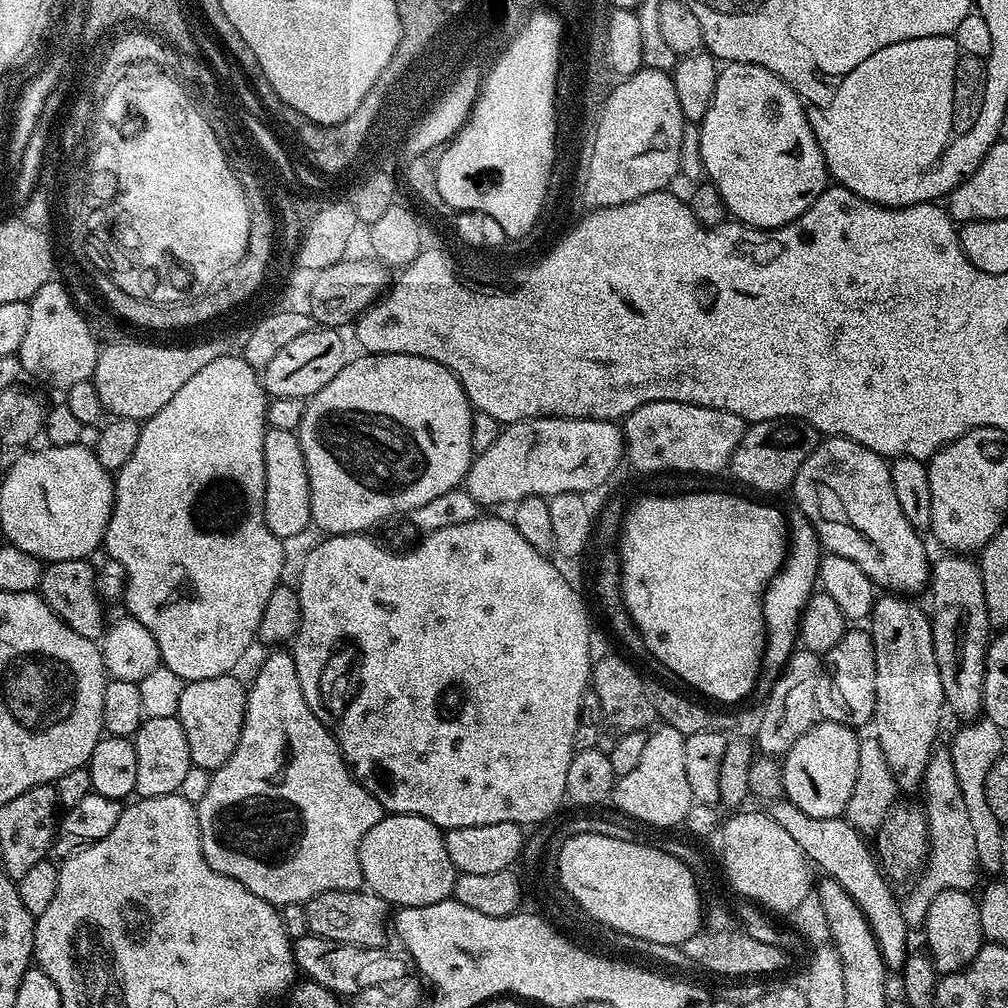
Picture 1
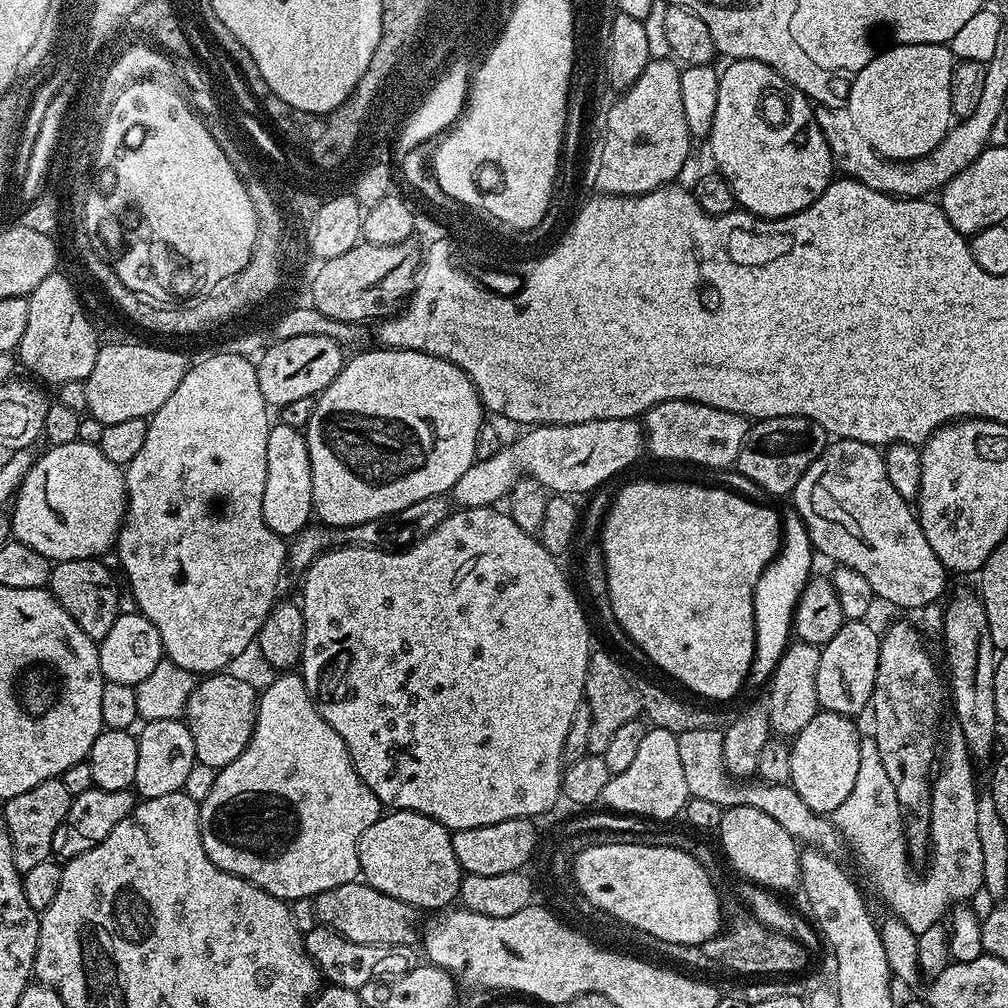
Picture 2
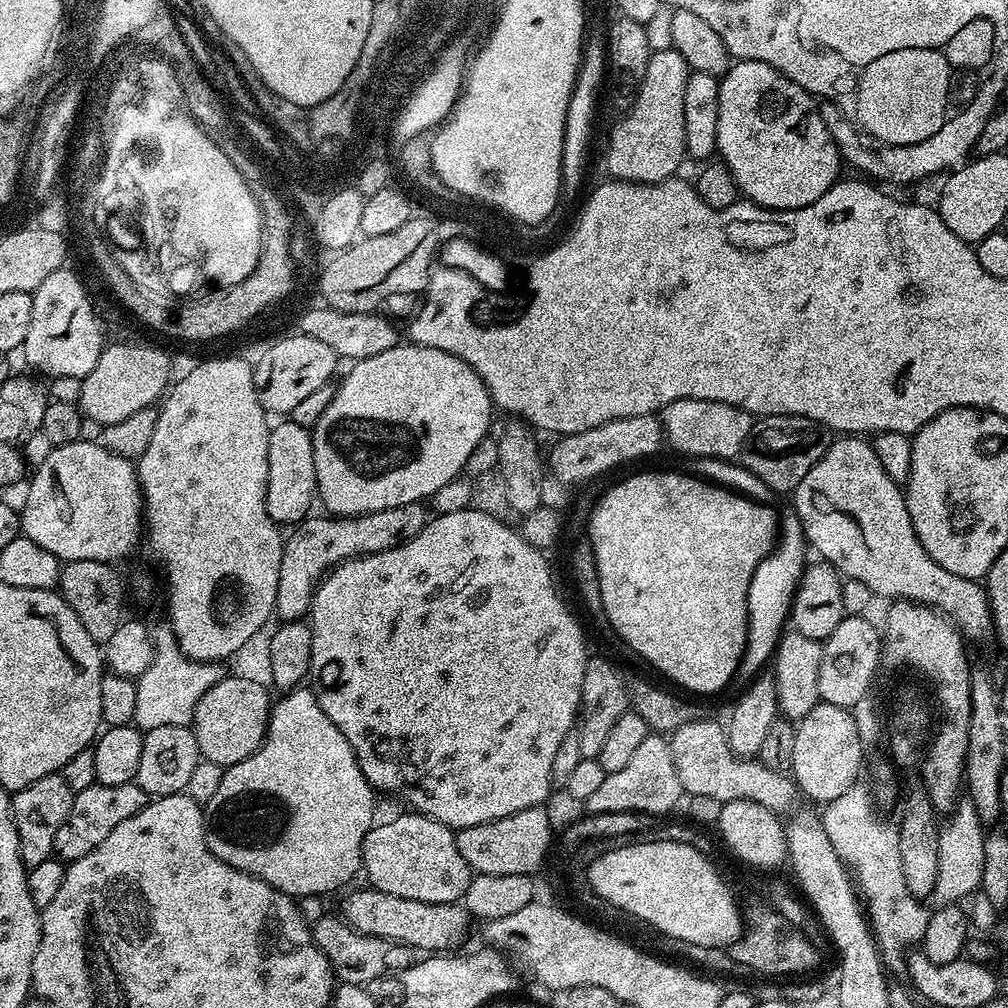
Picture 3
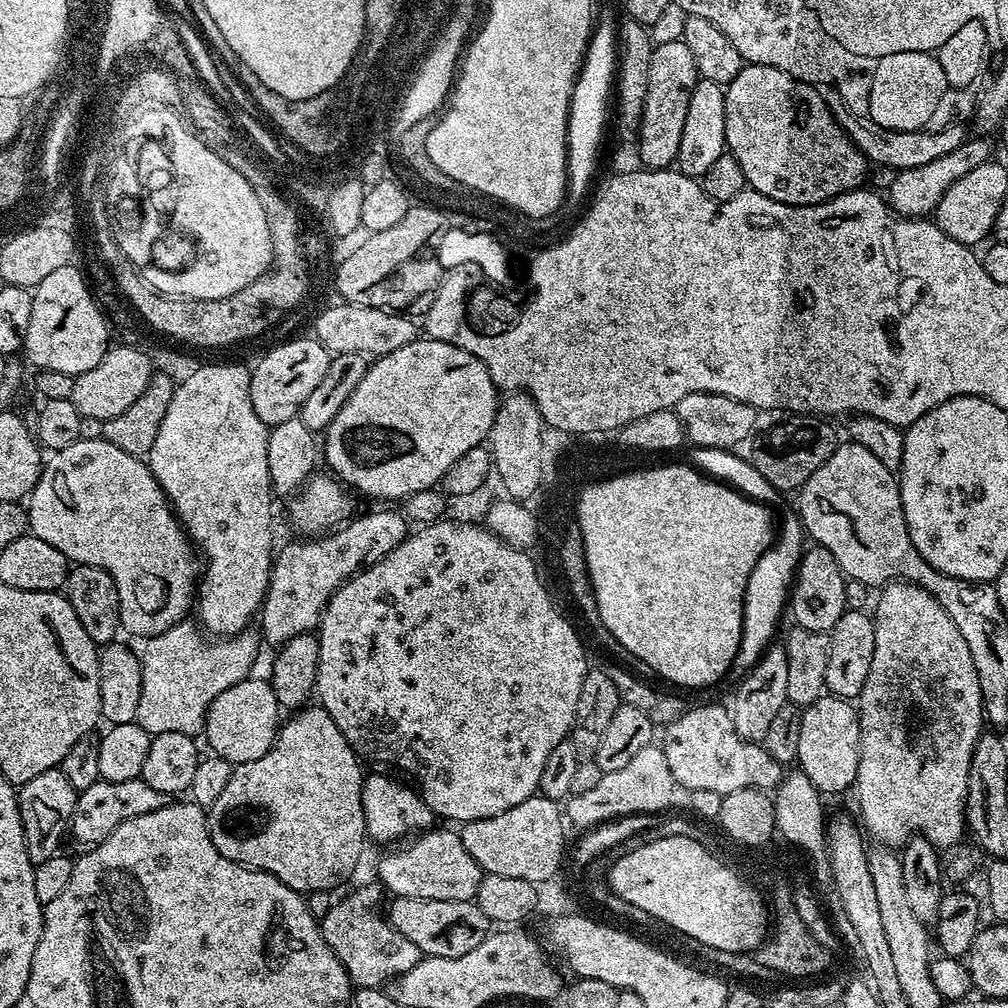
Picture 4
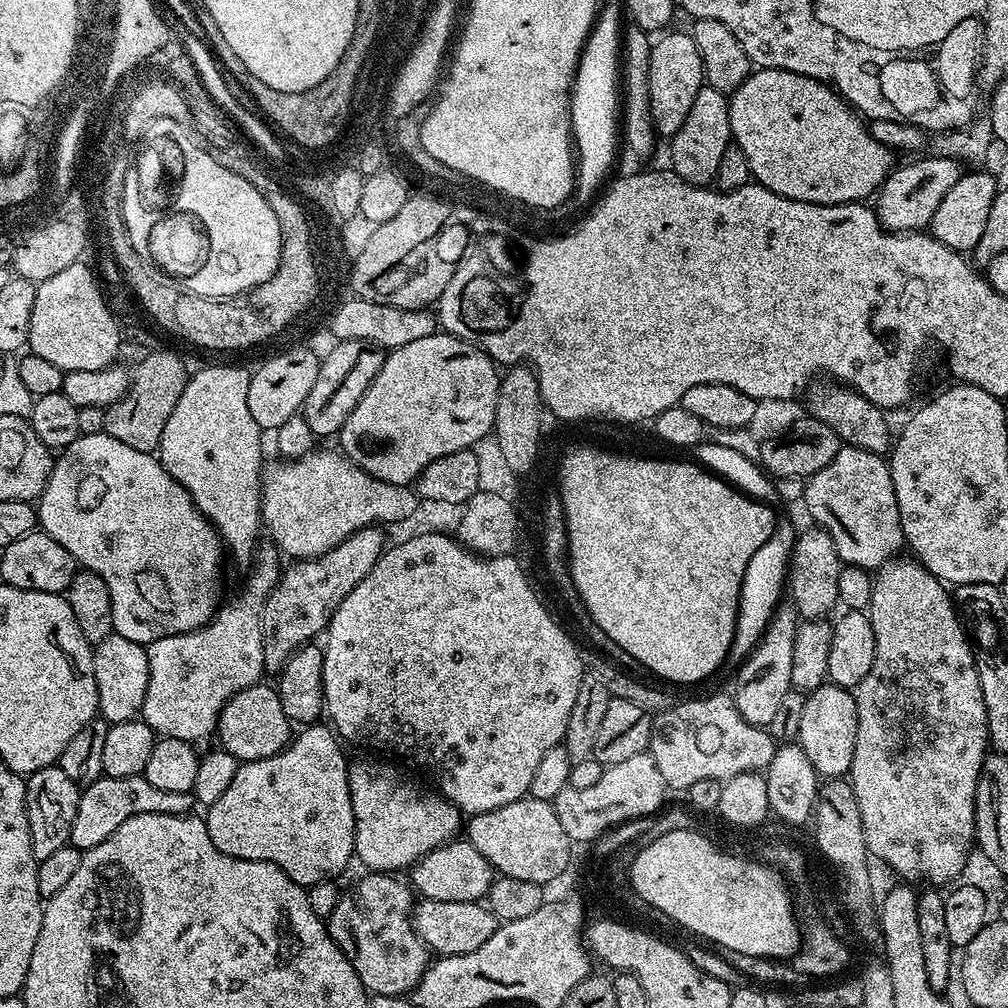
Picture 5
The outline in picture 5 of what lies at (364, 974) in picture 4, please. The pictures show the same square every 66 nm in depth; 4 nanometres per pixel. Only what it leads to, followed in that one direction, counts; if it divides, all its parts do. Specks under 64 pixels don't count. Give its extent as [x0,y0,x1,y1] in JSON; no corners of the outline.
[327,871,430,996]

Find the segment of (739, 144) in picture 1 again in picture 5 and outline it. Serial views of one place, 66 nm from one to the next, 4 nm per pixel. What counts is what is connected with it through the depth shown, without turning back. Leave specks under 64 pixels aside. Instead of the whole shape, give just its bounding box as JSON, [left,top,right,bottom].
[728,68,894,204]

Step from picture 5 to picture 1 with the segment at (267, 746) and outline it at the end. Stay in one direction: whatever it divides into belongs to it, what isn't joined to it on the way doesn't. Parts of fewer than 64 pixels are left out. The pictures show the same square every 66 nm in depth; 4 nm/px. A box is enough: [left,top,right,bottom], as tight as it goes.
[176,674,247,773]

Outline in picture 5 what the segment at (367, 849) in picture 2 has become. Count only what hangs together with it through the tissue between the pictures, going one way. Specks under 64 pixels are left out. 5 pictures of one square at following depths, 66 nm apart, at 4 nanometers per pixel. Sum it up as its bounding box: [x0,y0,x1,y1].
[410,838,494,902]

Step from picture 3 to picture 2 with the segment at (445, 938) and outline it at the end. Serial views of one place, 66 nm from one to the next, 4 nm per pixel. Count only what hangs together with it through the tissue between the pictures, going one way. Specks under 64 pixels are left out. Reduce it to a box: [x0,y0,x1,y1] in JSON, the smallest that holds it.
[314,882,417,946]

